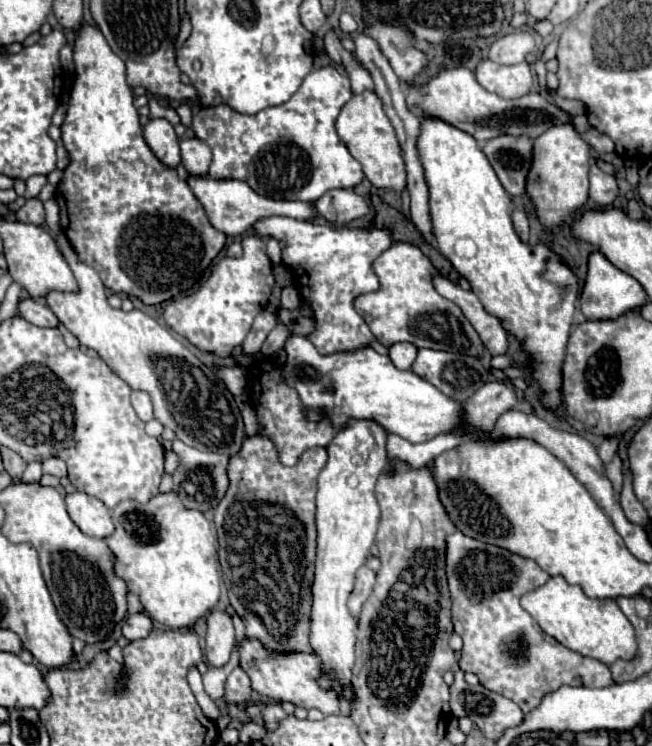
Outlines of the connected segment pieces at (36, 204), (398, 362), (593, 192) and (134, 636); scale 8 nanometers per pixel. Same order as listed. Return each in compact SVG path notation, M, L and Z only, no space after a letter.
M29 198L25 204L15 212L17 220L23 224L35 224L41 226L45 222L45 212L43 212L43 202L39 198Z
M399 342L389 348L389 358L399 370L409 370L411 364L415 362L415 356L417 356L417 348L411 342Z
M593 164L591 170L589 170L589 182L591 182L589 198L591 198L597 206L601 206L601 208L611 206L613 200L617 198L617 194L619 194L615 176L601 172L601 170L597 168L597 164Z
M141 612L141 614L129 614L121 626L123 630L123 636L129 638L129 640L141 640L141 638L147 638L153 630L153 620Z

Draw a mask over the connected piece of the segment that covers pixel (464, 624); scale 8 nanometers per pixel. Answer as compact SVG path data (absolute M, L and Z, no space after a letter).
M461 532L447 536L447 580L453 602L453 626L455 632L463 638L459 666L463 672L473 672L481 686L491 692L497 692L523 708L523 712L535 710L543 696L555 692L561 686L593 686L603 688L613 684L611 668L595 658L583 656L561 646L553 636L545 634L541 626L525 612L519 604L521 596L531 588L537 588L549 580L549 574L537 566L537 562L507 552L499 546L489 546L479 540L473 540Z

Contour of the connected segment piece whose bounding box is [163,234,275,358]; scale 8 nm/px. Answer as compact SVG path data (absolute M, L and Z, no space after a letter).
M247 234L243 236L243 256L221 258L197 292L167 304L163 318L169 328L185 336L193 346L205 352L215 352L223 358L229 356L235 346L243 344L247 332L251 330L253 318L267 306L273 284L275 278L263 238Z

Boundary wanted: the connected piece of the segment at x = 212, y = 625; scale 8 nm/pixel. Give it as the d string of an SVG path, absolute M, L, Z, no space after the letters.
M211 612L207 618L207 646L205 646L205 656L207 664L211 668L225 666L231 656L231 648L235 644L235 630L233 622L225 612Z

